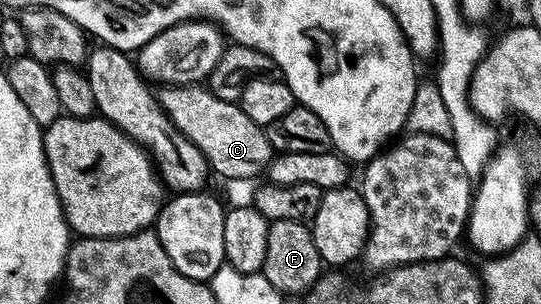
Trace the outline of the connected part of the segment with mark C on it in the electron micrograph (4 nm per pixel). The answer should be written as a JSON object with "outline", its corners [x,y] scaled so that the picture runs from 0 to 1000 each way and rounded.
{"outline":[[[381,280],[312,283],[292,299],[290,319],[312,395],[359,474],[379,513],[384,549],[412,586],[471,586],[501,543],[505,497],[494,457],[492,424],[477,414],[433,336],[418,336],[399,316]]]}

